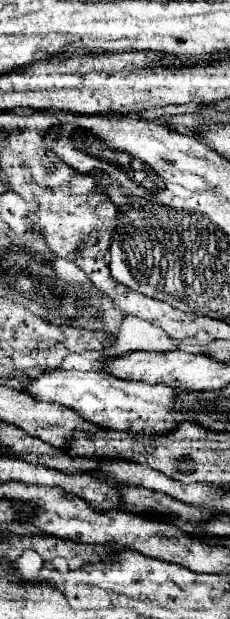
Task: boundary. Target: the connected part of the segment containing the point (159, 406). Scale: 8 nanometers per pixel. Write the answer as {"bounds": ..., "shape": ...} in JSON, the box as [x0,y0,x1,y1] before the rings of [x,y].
{"bounds":[23,370,185,434],"shape":[[[49,370],[43,372],[37,378],[29,378],[23,392],[29,392],[31,398],[41,398],[41,402],[55,402],[61,406],[67,406],[75,410],[83,420],[95,422],[95,426],[105,426],[105,428],[115,428],[115,430],[133,430],[133,432],[145,432],[145,434],[161,434],[171,428],[175,428],[185,416],[175,416],[173,414],[173,396],[177,390],[163,386],[163,384],[147,384],[139,380],[121,380],[105,372],[79,372],[79,370]]]}

